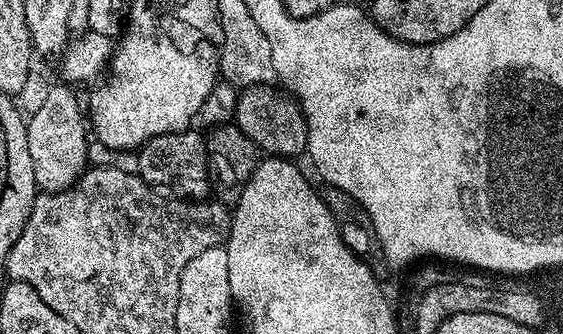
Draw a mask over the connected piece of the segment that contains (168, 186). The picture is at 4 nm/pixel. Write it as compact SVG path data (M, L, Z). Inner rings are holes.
M195 131L156 135L146 142L138 155L138 176L148 185L161 187L187 201L205 201L211 196L210 164L206 158L203 134ZM163 185L163 186L162 186Z

